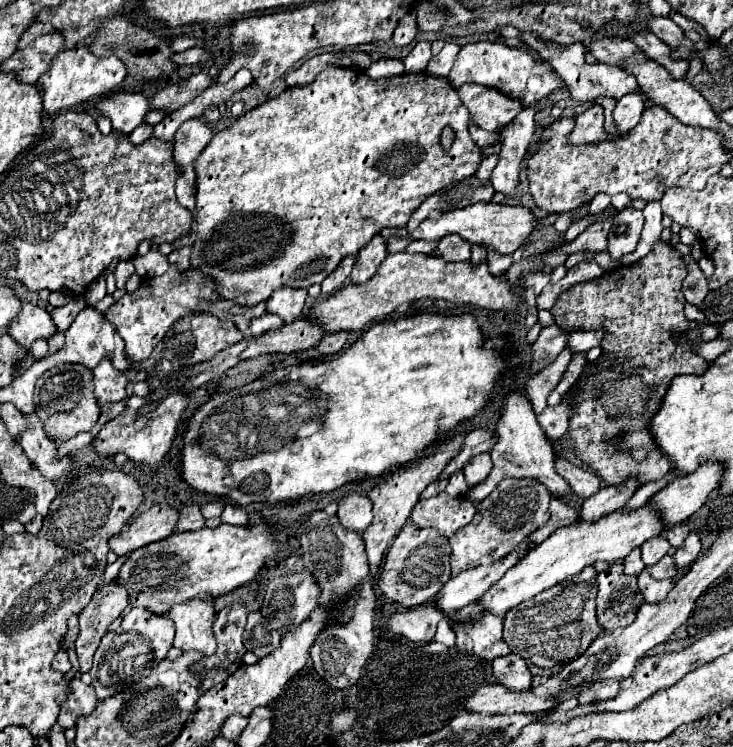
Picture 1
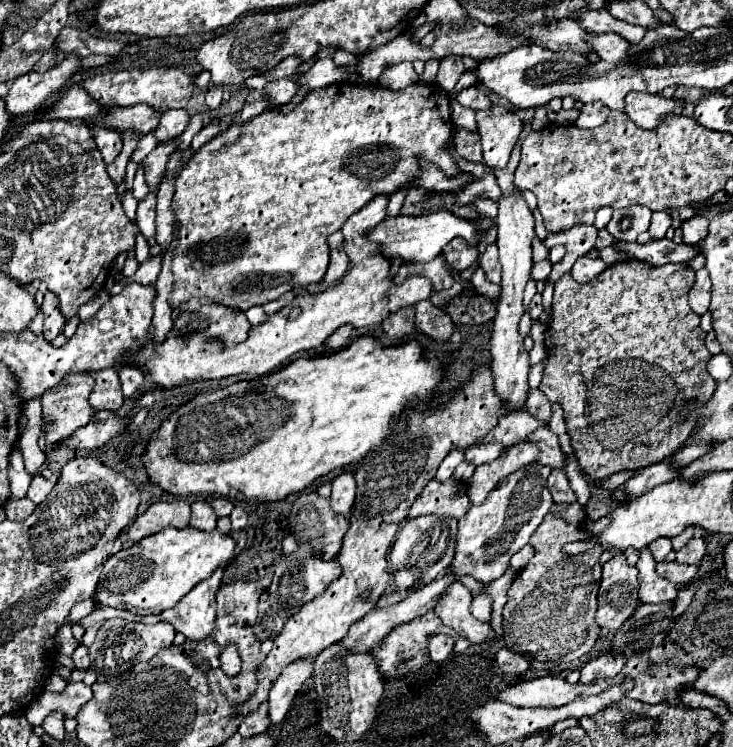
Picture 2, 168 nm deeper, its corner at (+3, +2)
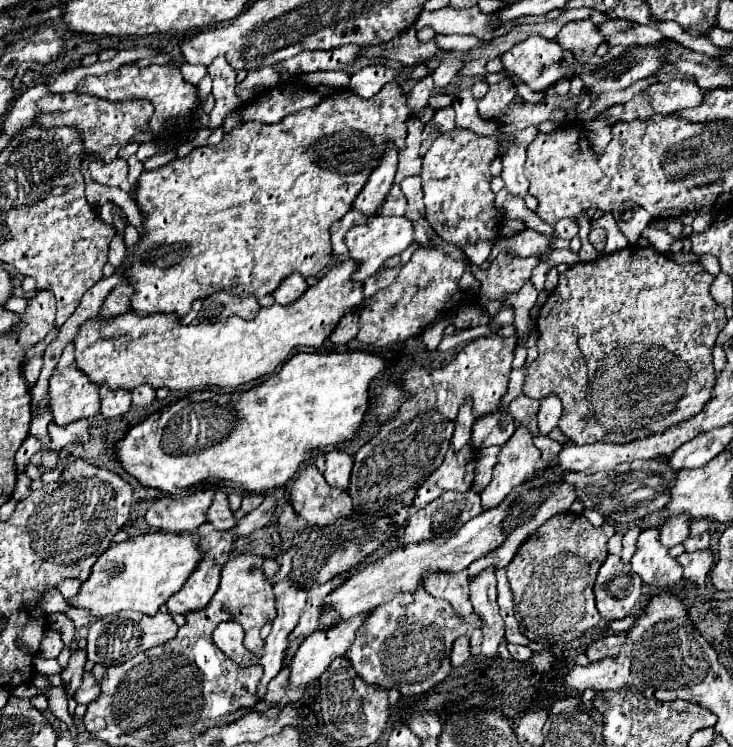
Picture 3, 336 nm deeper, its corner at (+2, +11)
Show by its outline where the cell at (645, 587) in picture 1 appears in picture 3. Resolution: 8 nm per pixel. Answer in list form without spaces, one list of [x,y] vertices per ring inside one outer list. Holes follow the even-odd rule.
[[[658,530],[642,532],[636,542],[636,554],[632,556],[632,570],[652,590],[668,590],[682,578],[682,566],[668,556],[668,548],[658,542]]]

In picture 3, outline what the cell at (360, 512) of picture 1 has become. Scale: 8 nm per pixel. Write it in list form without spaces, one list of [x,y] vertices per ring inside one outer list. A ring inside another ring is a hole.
[[[330,450],[326,454],[326,472],[324,478],[330,486],[348,490],[350,484],[350,472],[352,472],[352,458],[342,450]]]

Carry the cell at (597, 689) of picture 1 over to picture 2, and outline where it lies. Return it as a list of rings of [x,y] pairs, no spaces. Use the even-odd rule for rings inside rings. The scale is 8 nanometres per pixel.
[[[601,655],[597,659],[591,659],[583,669],[581,669],[581,679],[579,683],[591,683],[601,677],[615,677],[621,667],[625,665],[627,657],[613,657],[613,655]]]

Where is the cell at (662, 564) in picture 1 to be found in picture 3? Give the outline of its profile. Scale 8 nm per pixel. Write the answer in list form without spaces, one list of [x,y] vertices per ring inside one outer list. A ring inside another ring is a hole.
[[[704,550],[704,552],[694,552],[694,554],[684,552],[676,560],[684,568],[684,578],[698,584],[698,586],[702,586],[714,558],[712,558],[710,550]]]

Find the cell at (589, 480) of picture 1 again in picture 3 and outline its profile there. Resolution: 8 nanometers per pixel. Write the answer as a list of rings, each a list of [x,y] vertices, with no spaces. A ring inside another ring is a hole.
[[[518,396],[516,400],[510,402],[510,412],[514,414],[514,418],[526,426],[530,430],[532,436],[542,436],[538,430],[538,422],[536,422],[536,412],[538,412],[538,400],[528,398],[528,396]]]

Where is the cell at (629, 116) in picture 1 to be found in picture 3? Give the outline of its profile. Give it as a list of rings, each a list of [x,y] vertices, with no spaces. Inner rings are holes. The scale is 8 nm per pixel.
[[[672,80],[672,82],[656,82],[642,90],[646,94],[652,110],[656,114],[668,116],[676,114],[684,108],[694,108],[702,102],[702,90],[694,80]]]

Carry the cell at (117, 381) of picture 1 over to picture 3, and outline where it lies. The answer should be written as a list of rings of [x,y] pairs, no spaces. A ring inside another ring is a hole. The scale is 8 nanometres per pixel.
[[[106,384],[100,386],[100,402],[102,402],[100,412],[106,418],[120,416],[120,414],[128,412],[130,406],[132,406],[132,398],[130,398],[130,392],[128,390],[124,390],[124,388],[110,390],[110,388],[106,388]]]

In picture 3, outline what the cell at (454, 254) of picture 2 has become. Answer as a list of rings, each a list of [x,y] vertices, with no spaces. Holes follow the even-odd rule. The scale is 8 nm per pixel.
[[[452,130],[436,138],[422,166],[422,190],[426,218],[436,234],[458,248],[494,238],[502,224],[502,214],[494,208],[494,192],[490,190],[490,162],[498,156],[498,138],[484,138],[472,130]]]

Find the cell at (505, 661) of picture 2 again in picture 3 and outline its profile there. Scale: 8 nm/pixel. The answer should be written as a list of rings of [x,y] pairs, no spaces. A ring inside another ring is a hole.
[[[508,644],[508,650],[510,650],[512,658],[514,658],[514,660],[518,660],[518,662],[524,662],[524,660],[528,660],[528,658],[532,656],[532,650],[530,650],[528,646],[520,646],[520,644]]]

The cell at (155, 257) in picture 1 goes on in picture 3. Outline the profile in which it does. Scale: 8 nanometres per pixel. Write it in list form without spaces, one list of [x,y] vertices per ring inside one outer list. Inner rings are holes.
[[[36,84],[36,86],[30,86],[16,102],[14,106],[10,108],[6,120],[4,120],[4,132],[8,136],[14,136],[18,134],[22,128],[34,124],[38,112],[36,112],[36,102],[44,96],[50,96],[50,86],[48,84]]]

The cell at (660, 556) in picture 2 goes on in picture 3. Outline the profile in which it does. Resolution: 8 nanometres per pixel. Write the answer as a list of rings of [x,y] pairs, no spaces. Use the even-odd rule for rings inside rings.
[[[670,520],[670,524],[660,530],[660,542],[666,548],[682,544],[688,538],[688,526],[690,524],[686,524],[686,520]]]

